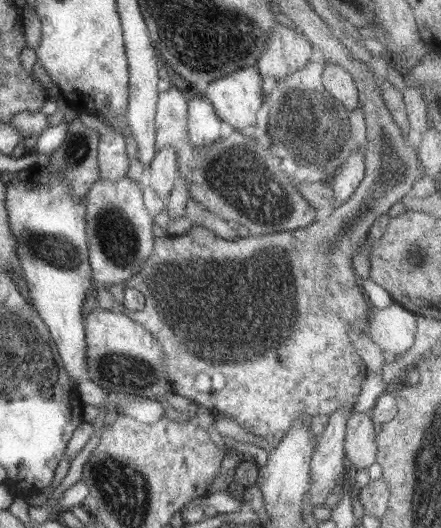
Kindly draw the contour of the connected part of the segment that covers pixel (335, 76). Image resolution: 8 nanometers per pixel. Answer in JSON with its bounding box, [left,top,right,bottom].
[324,62,359,111]

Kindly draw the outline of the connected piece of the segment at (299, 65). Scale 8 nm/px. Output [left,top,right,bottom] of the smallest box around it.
[255,23,314,79]

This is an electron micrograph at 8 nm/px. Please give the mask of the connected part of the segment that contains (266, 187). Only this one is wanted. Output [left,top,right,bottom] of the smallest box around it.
[155,88,316,235]

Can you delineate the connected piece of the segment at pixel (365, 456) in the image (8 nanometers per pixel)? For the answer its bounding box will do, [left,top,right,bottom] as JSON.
[345,412,377,470]

